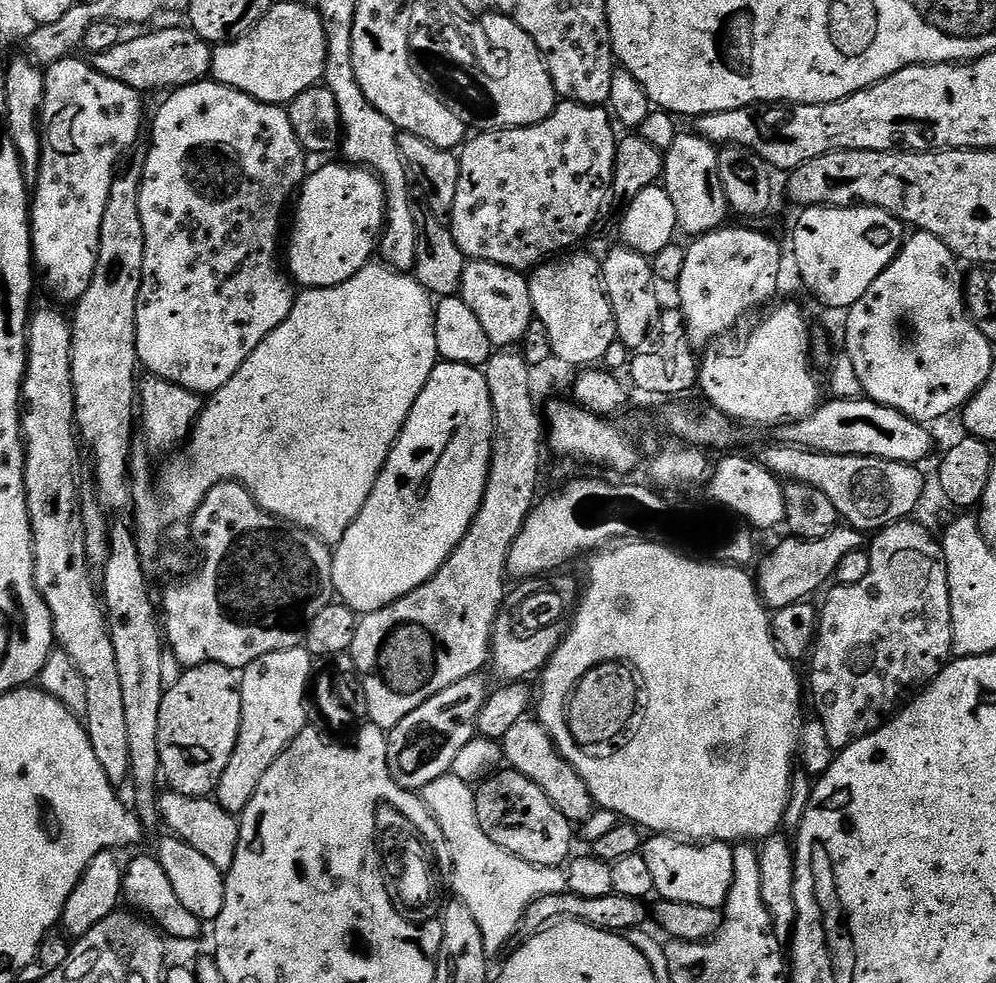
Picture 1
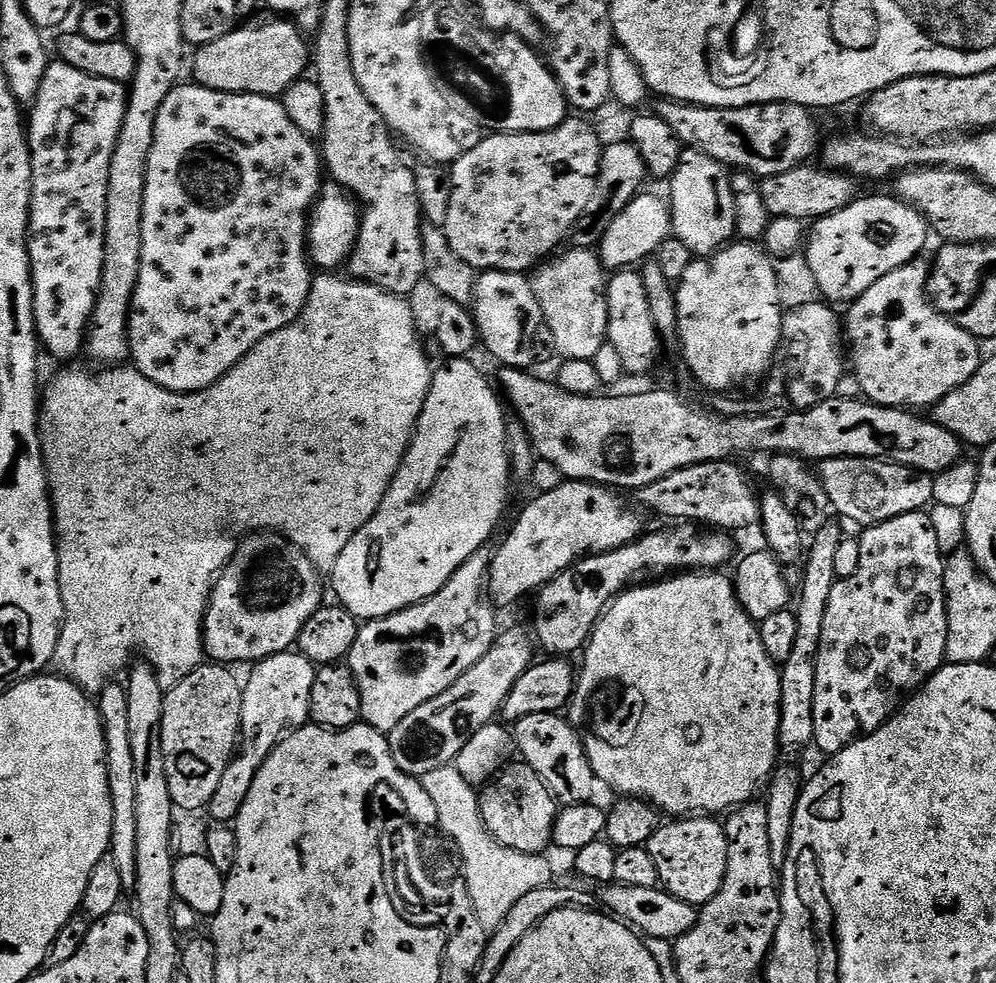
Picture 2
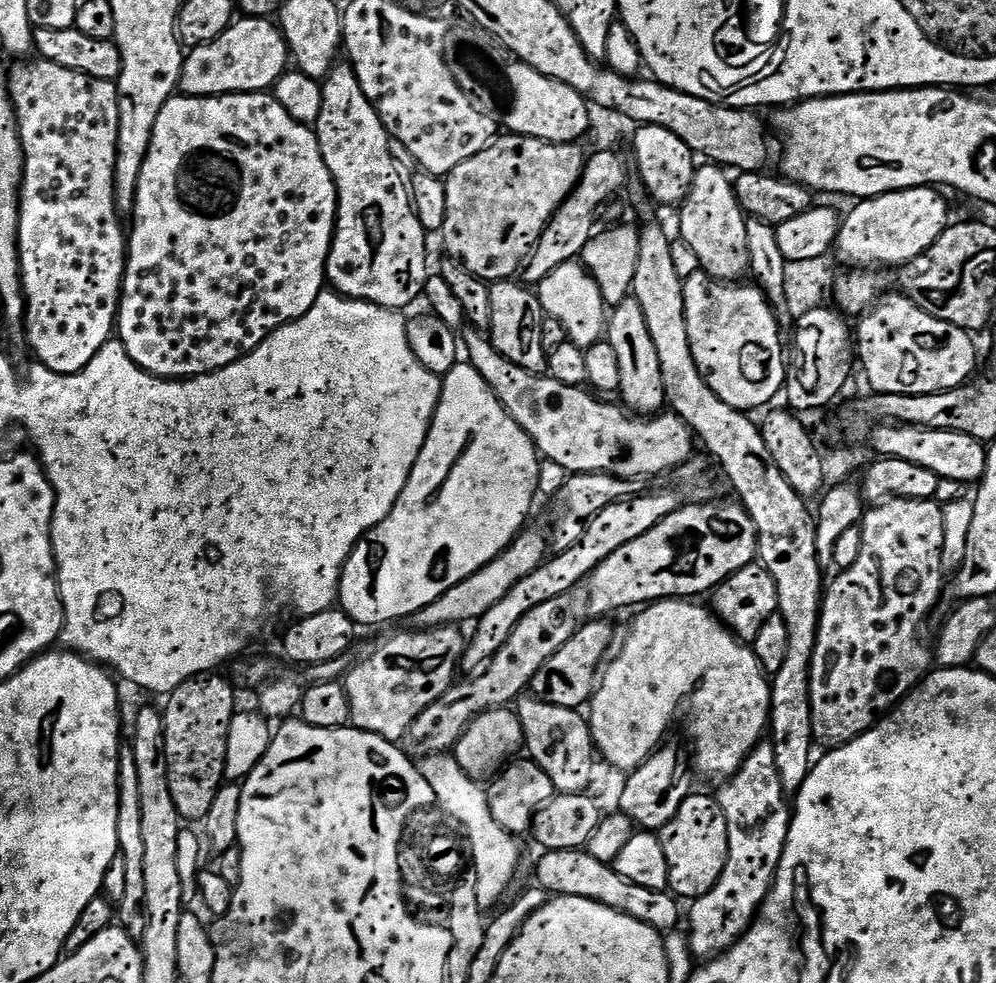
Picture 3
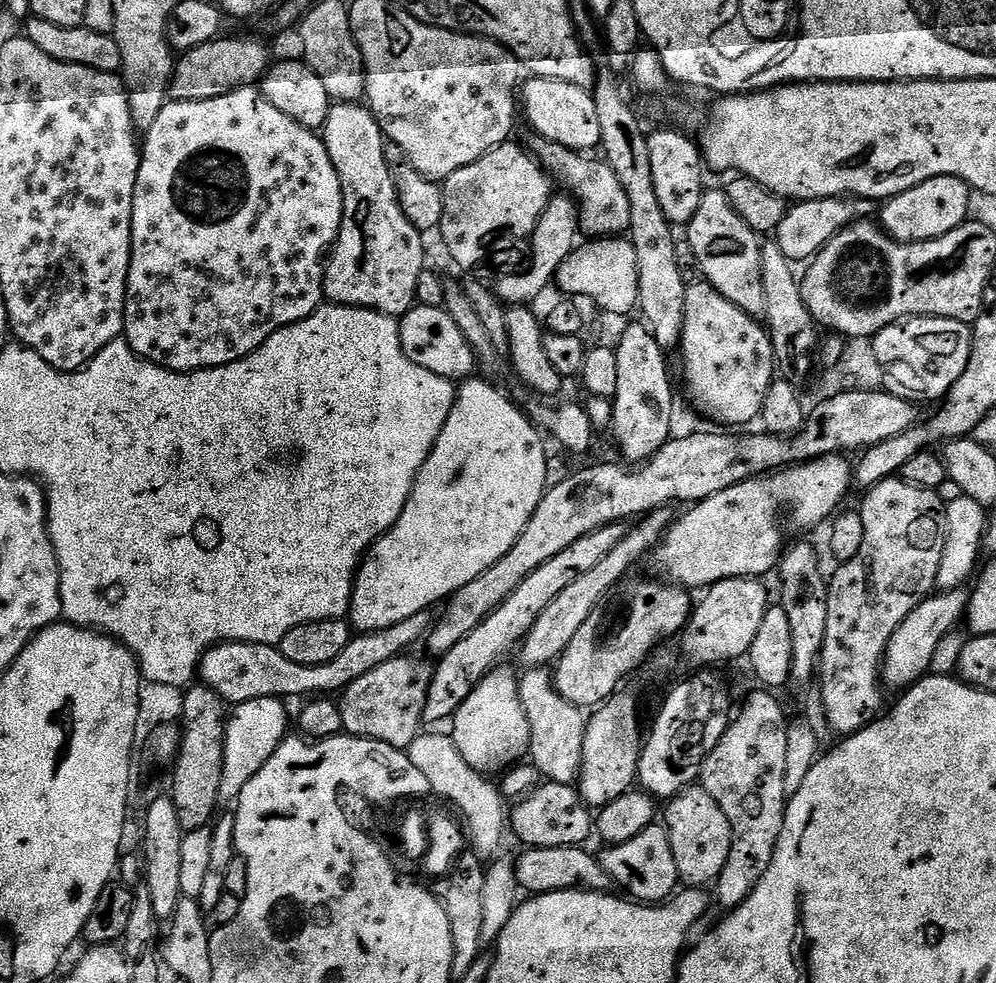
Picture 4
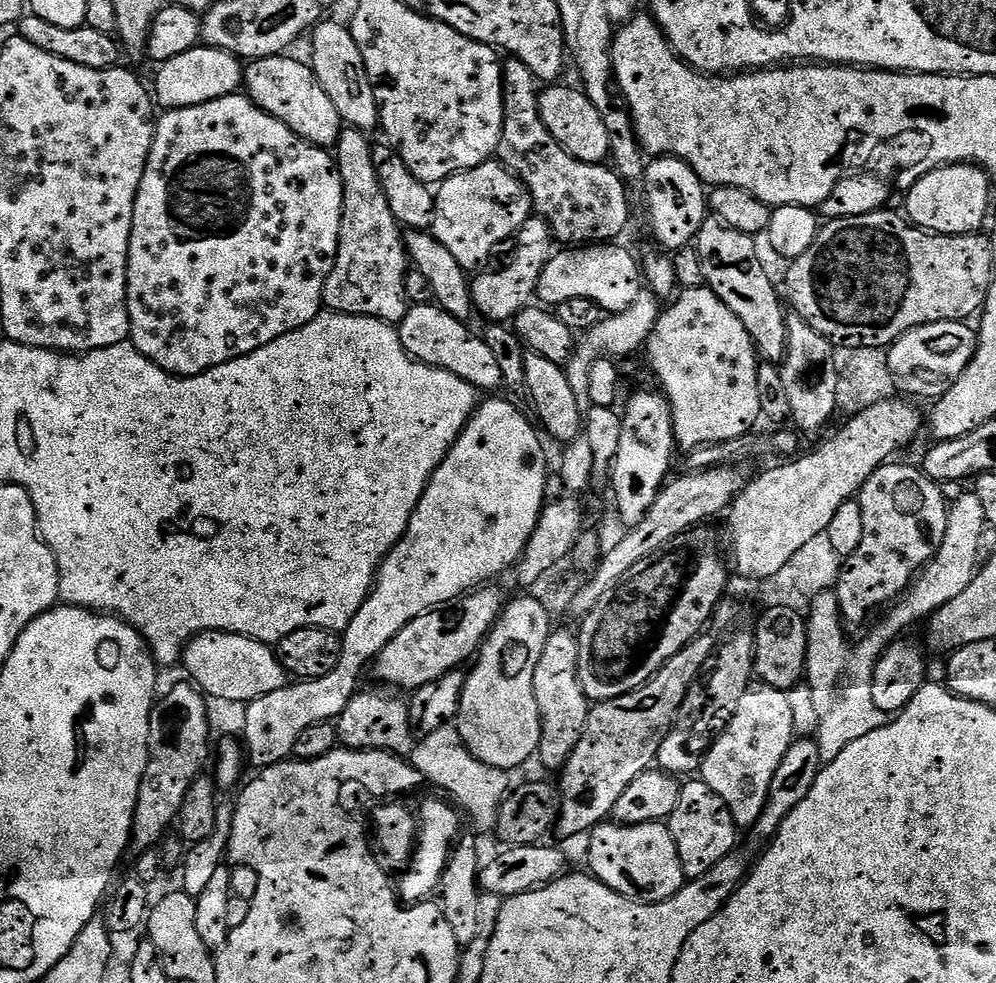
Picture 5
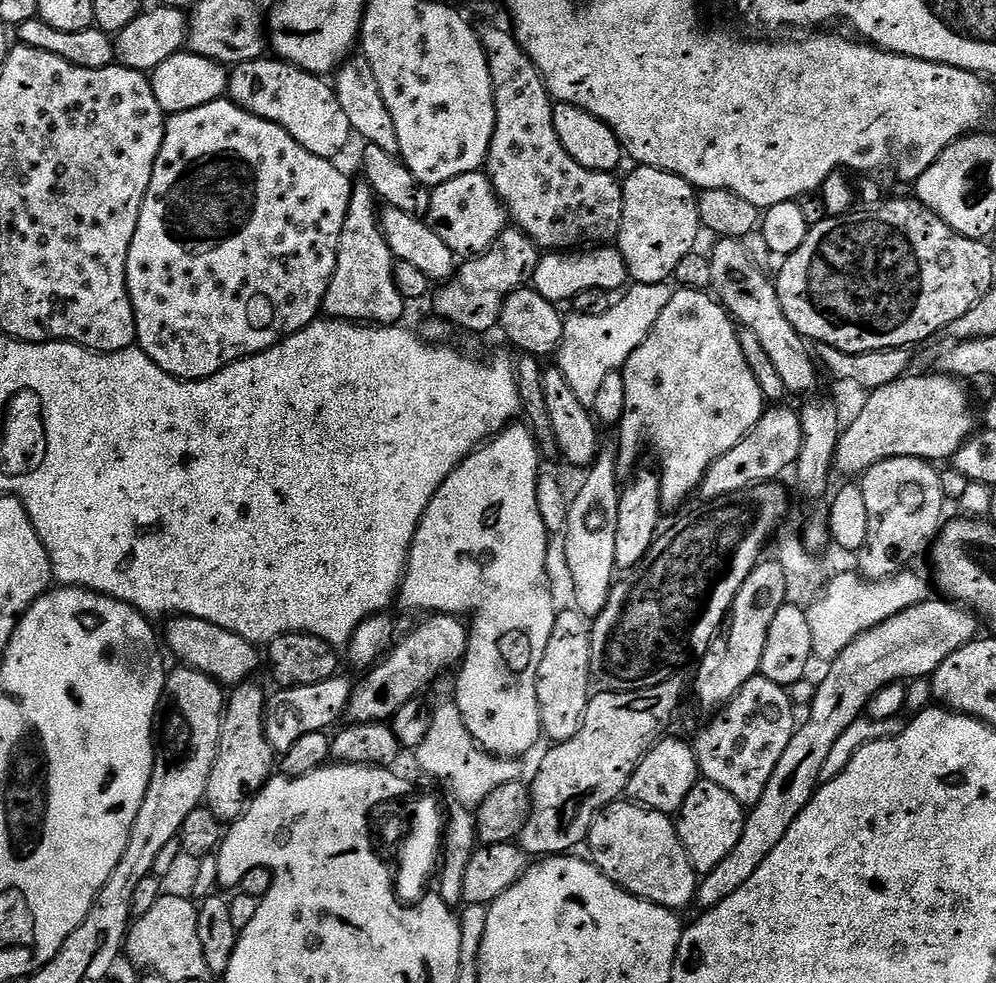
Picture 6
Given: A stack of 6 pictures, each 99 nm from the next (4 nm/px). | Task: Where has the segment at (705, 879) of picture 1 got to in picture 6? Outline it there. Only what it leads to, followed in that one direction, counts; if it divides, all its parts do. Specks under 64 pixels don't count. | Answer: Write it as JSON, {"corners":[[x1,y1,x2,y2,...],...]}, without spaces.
{"corners":[[699,779,690,790,686,802,681,806,674,823,682,846,690,858,697,874,707,874,726,858,738,846,738,838,742,838,742,830,746,819,746,808,734,798,734,794,722,790,722,786,714,786,714,782]]}

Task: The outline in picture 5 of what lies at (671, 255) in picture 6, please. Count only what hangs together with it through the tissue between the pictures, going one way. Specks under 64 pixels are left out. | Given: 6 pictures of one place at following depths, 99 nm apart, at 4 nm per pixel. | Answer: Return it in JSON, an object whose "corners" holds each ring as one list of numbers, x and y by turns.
{"corners":[[662,156,647,161,644,178,644,204,648,207,648,224,652,227,652,236,659,247,664,250,677,250,691,245,704,225,708,212,706,199,706,185,699,174,693,170,685,160,678,160,675,156]]}

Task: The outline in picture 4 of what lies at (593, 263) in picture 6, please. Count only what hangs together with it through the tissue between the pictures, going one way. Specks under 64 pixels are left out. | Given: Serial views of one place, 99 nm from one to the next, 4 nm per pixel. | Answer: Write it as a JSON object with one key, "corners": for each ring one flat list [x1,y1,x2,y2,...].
{"corners":[[592,238,584,243,576,247,559,268,555,285,559,286,563,295,594,298,594,302,604,312,631,317,640,303,638,258,634,255,631,239]]}

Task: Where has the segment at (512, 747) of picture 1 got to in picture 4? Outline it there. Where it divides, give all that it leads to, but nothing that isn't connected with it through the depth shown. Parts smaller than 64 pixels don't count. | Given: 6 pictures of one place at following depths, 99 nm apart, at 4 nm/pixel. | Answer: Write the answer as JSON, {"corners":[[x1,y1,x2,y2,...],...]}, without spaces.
{"corners":[[547,667,530,668,519,677,520,697,526,716,530,722,532,746,531,763,536,765,545,781,554,783,577,783,582,762,582,746,586,716,581,709,575,708,556,688,554,676]]}

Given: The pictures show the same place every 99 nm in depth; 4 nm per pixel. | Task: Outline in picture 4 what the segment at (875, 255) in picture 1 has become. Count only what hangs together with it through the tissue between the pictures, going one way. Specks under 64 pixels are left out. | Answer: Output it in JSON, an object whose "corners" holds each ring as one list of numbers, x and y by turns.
{"corners":[[935,176,887,201,881,207,884,209,880,212,878,224,892,239,901,242,937,240,969,219,971,196,972,192,964,180,953,176]]}

